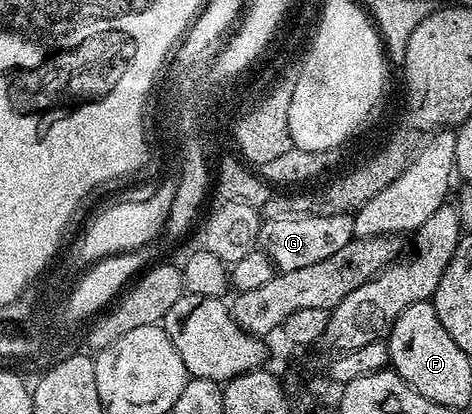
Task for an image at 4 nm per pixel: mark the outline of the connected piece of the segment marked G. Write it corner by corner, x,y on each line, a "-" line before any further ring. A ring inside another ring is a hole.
353,214
297,215
265,220
258,229
257,246
274,262
278,271
291,271
305,269
307,265
316,265
316,261
324,261
324,257
332,257
332,253
344,249
344,245
355,238

